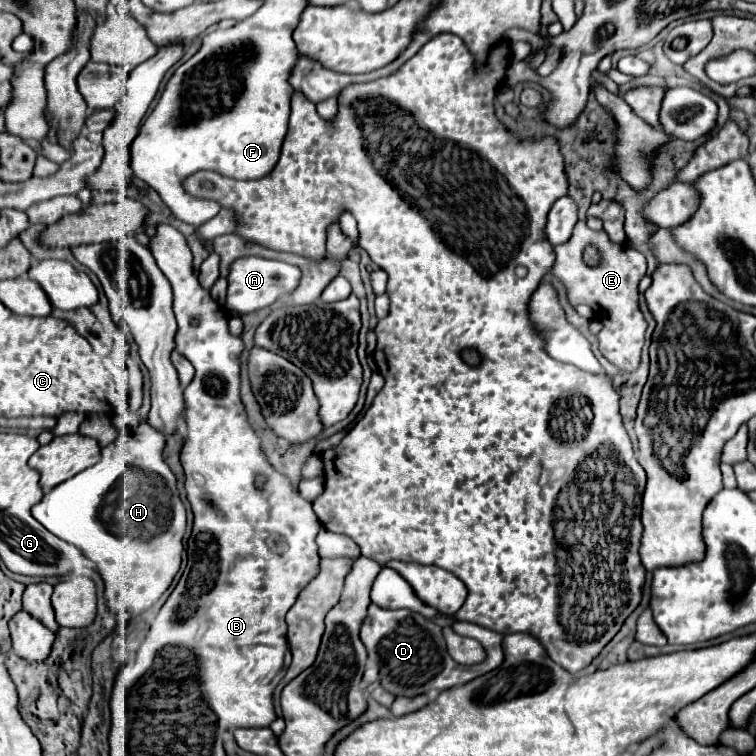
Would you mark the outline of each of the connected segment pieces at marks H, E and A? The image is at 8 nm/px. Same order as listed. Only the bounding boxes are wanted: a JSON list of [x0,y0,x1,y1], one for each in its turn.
[[32,422,186,618],[550,222,648,370],[226,256,302,314]]

